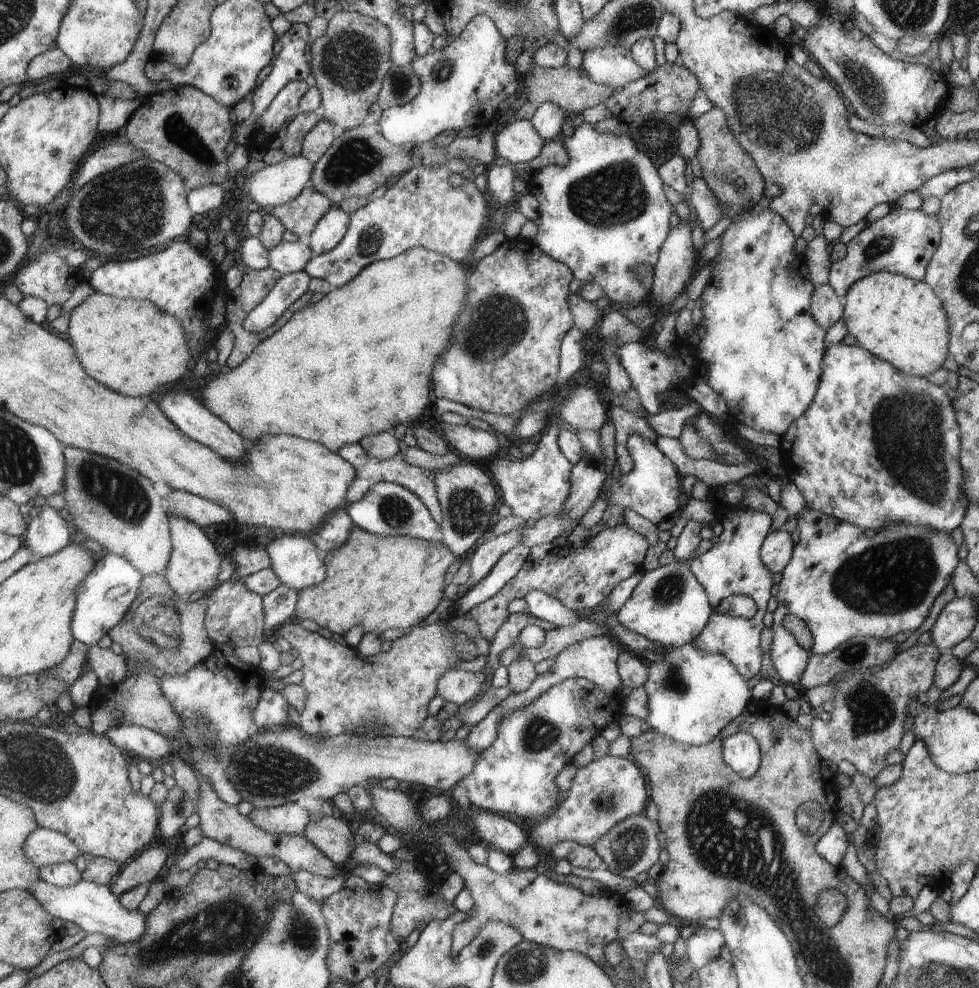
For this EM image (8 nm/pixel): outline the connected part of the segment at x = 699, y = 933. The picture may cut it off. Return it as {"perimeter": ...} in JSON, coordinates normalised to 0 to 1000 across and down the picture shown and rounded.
{"perimeter":[[[711,937],[711,943],[703,949],[702,971],[715,980],[735,969],[735,962],[741,955],[741,946],[735,940]]]}

